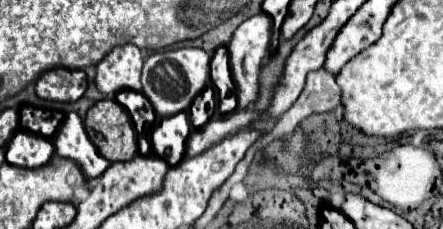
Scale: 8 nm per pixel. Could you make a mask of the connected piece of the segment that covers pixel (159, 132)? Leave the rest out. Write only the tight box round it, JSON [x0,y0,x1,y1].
[153,113,191,167]

